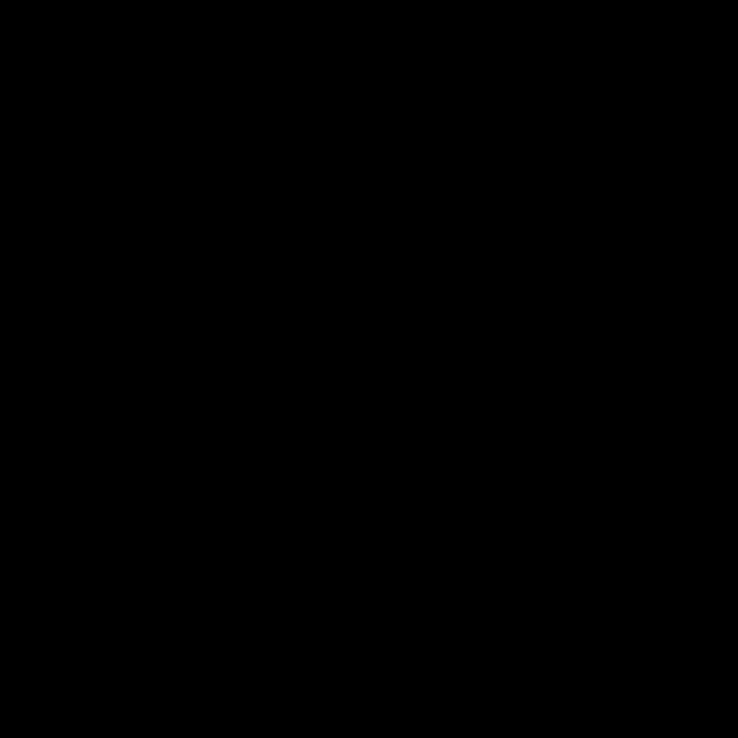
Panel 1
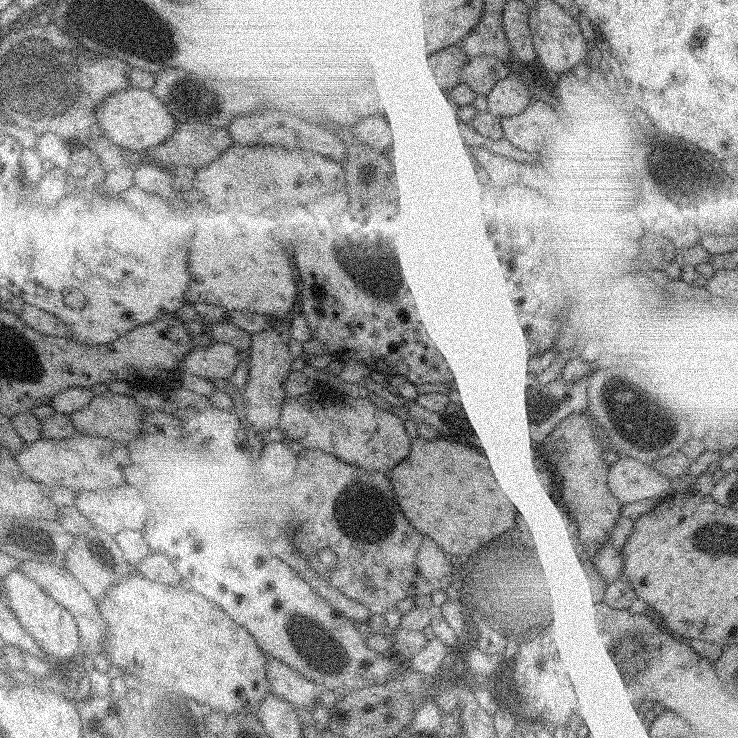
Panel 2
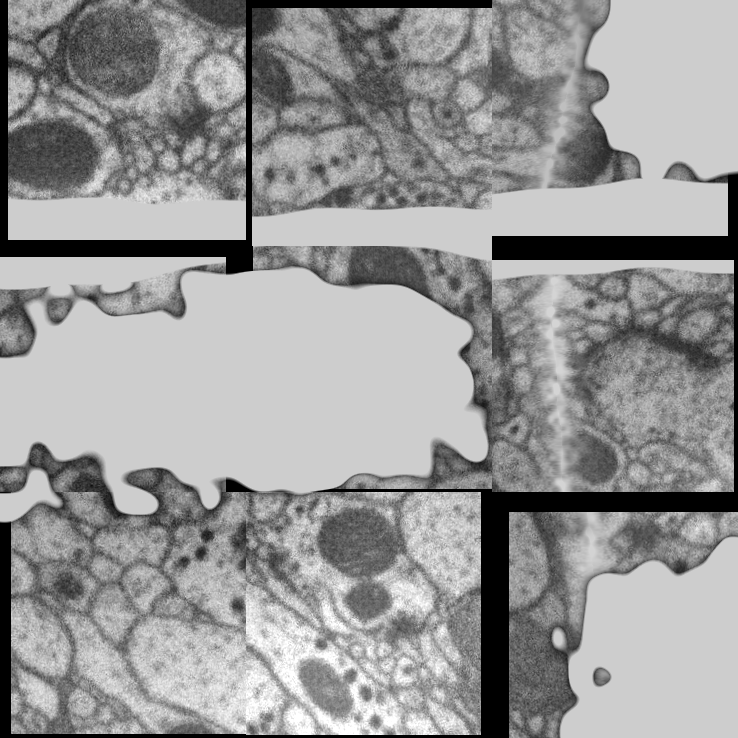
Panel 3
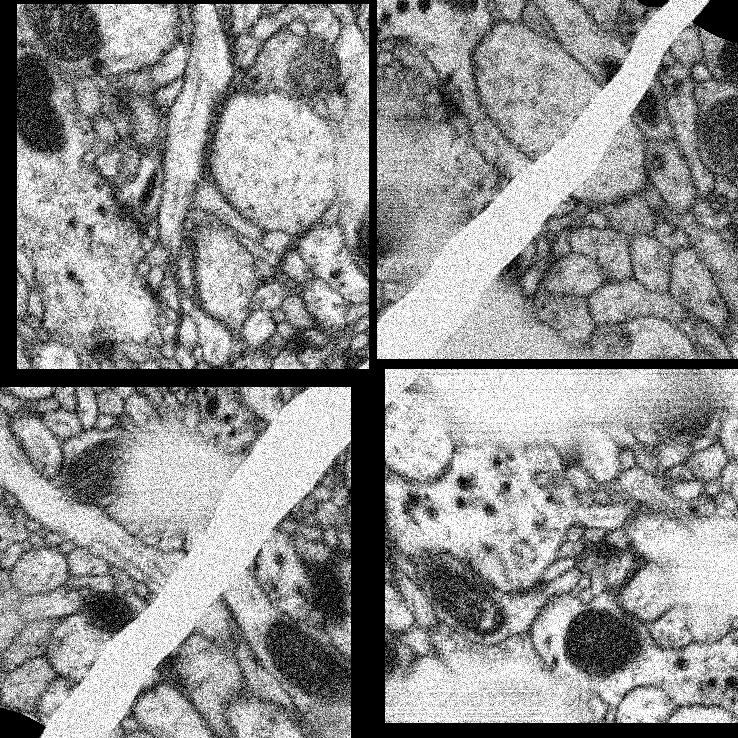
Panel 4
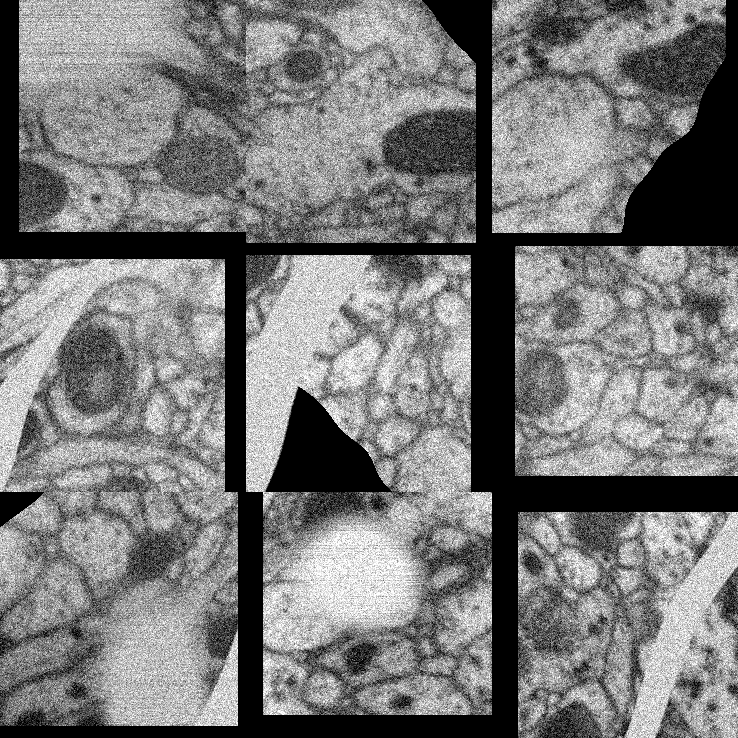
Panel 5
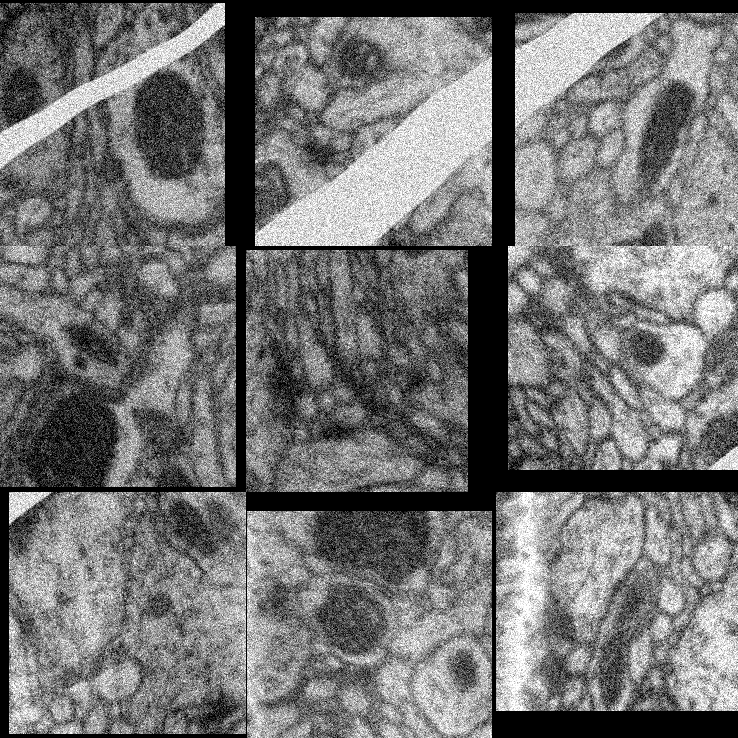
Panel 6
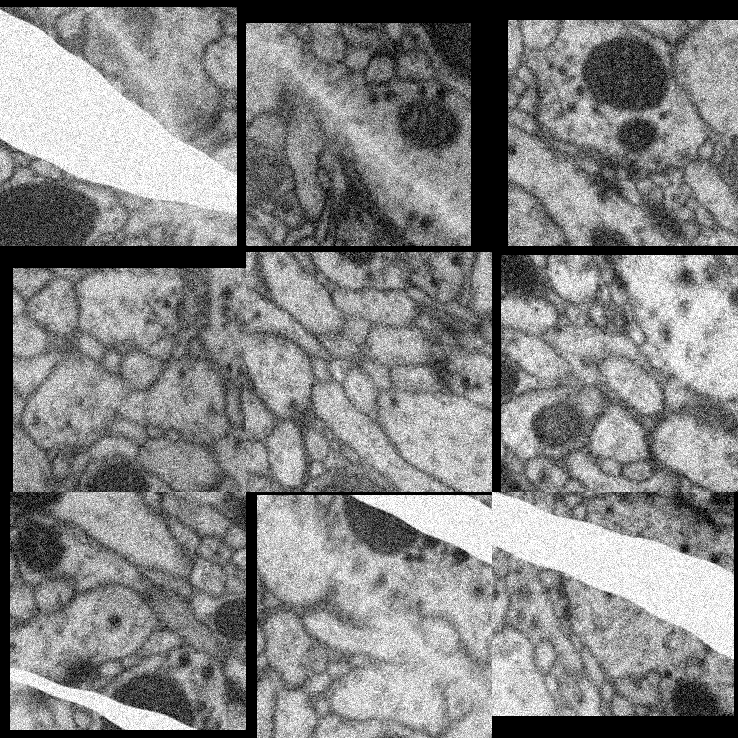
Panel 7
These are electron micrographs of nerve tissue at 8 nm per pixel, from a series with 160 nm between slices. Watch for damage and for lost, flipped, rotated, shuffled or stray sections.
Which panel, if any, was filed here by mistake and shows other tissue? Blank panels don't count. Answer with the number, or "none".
6

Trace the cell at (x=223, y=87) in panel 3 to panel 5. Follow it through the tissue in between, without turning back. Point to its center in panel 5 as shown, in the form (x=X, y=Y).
(x=578, y=567)

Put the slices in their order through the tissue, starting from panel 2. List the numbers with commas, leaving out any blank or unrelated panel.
2, 3, 7, 5, 4

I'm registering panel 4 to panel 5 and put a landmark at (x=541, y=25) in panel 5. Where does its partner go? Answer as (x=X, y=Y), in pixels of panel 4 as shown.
(x=452, y=126)

